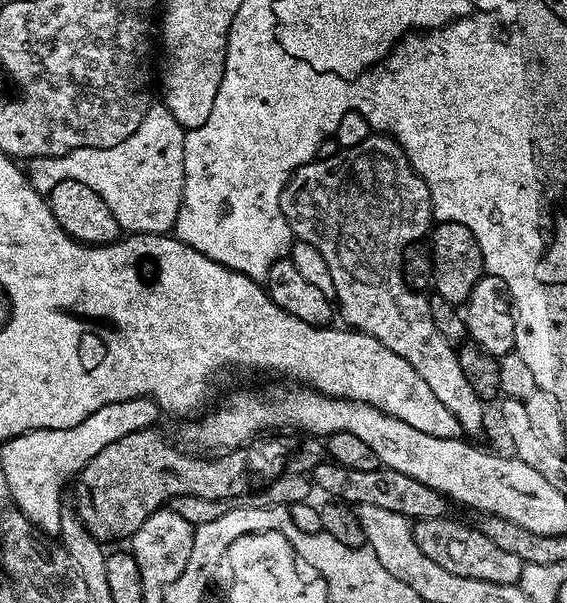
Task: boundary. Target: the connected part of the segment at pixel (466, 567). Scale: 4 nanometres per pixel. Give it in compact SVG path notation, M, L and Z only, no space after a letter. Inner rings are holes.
M450 519L413 521L416 544L424 554L428 554L428 558L432 558L432 562L444 566L444 570L452 574L460 574L460 578L480 578L484 582L497 584L518 583L523 566L520 558L496 546L477 526L470 525L469 528L466 524L457 524Z

